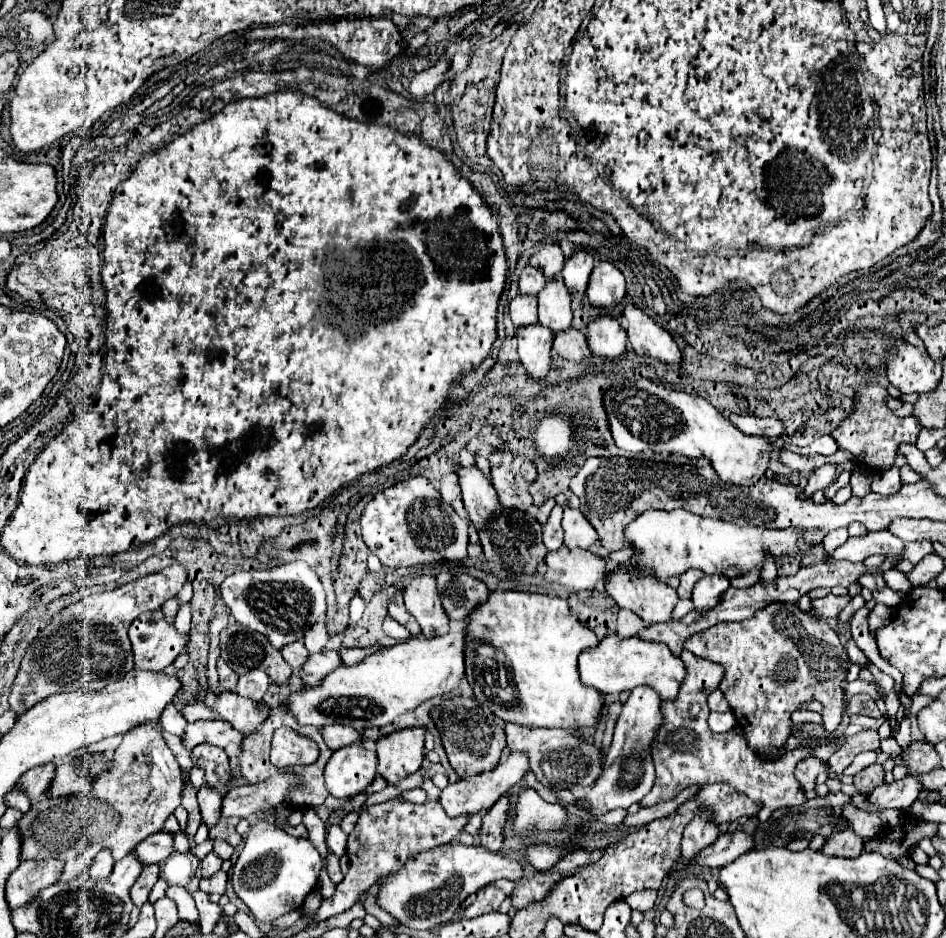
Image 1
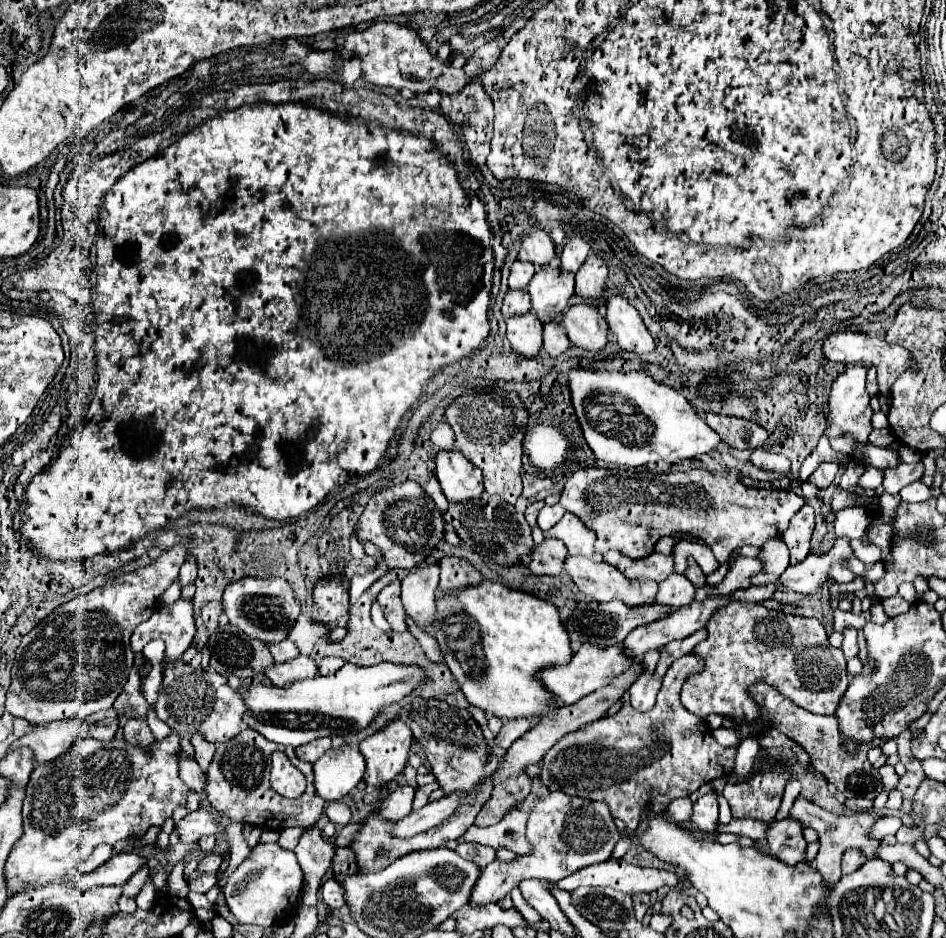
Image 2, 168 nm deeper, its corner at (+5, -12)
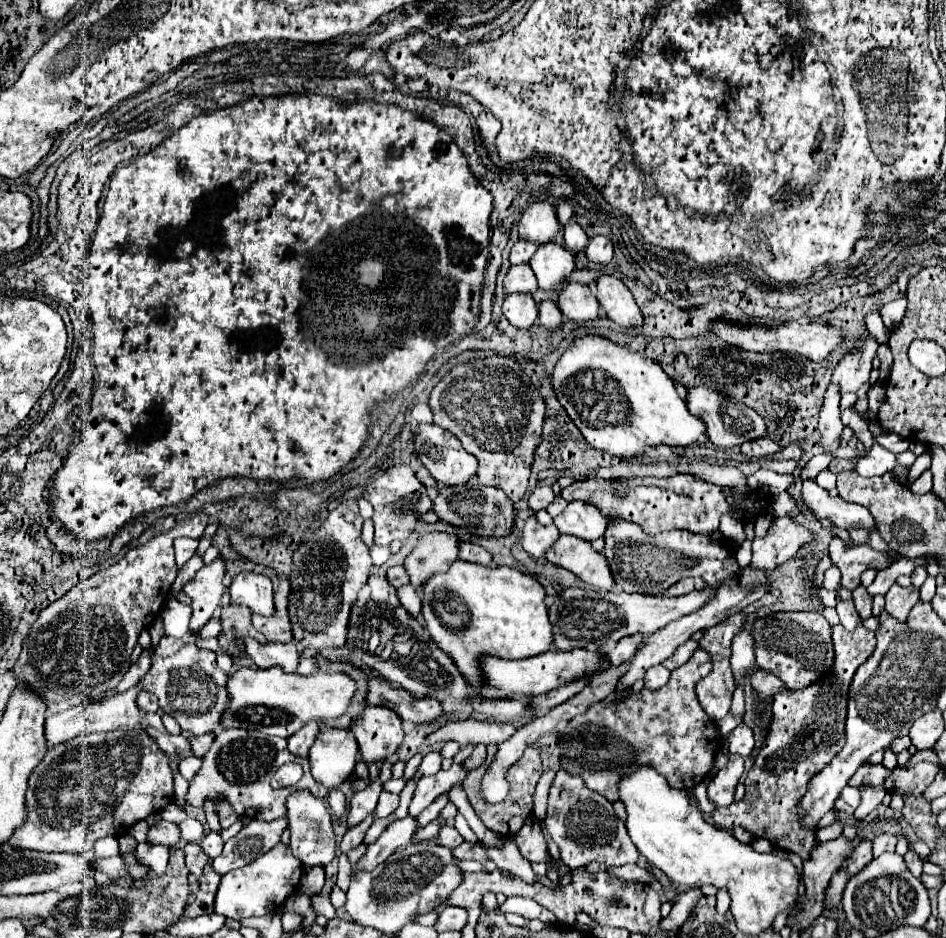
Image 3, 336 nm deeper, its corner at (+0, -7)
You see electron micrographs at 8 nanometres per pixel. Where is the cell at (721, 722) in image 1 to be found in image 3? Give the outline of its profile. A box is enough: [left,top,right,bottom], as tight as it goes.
[728,725,754,757]

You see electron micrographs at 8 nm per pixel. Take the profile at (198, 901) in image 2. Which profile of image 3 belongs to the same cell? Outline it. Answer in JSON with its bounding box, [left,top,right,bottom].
[214,843,302,921]

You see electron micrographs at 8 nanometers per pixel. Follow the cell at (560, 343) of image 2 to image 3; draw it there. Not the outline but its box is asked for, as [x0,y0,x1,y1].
[538,299,564,329]

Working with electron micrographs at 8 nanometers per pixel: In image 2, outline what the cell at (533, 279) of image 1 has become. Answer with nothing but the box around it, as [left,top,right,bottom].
[509,260,535,290]

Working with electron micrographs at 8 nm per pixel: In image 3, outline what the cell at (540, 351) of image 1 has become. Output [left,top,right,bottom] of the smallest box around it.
[502,293,538,329]

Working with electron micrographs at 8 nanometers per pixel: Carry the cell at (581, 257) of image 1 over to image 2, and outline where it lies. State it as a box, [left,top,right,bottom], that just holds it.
[561,238,589,272]

